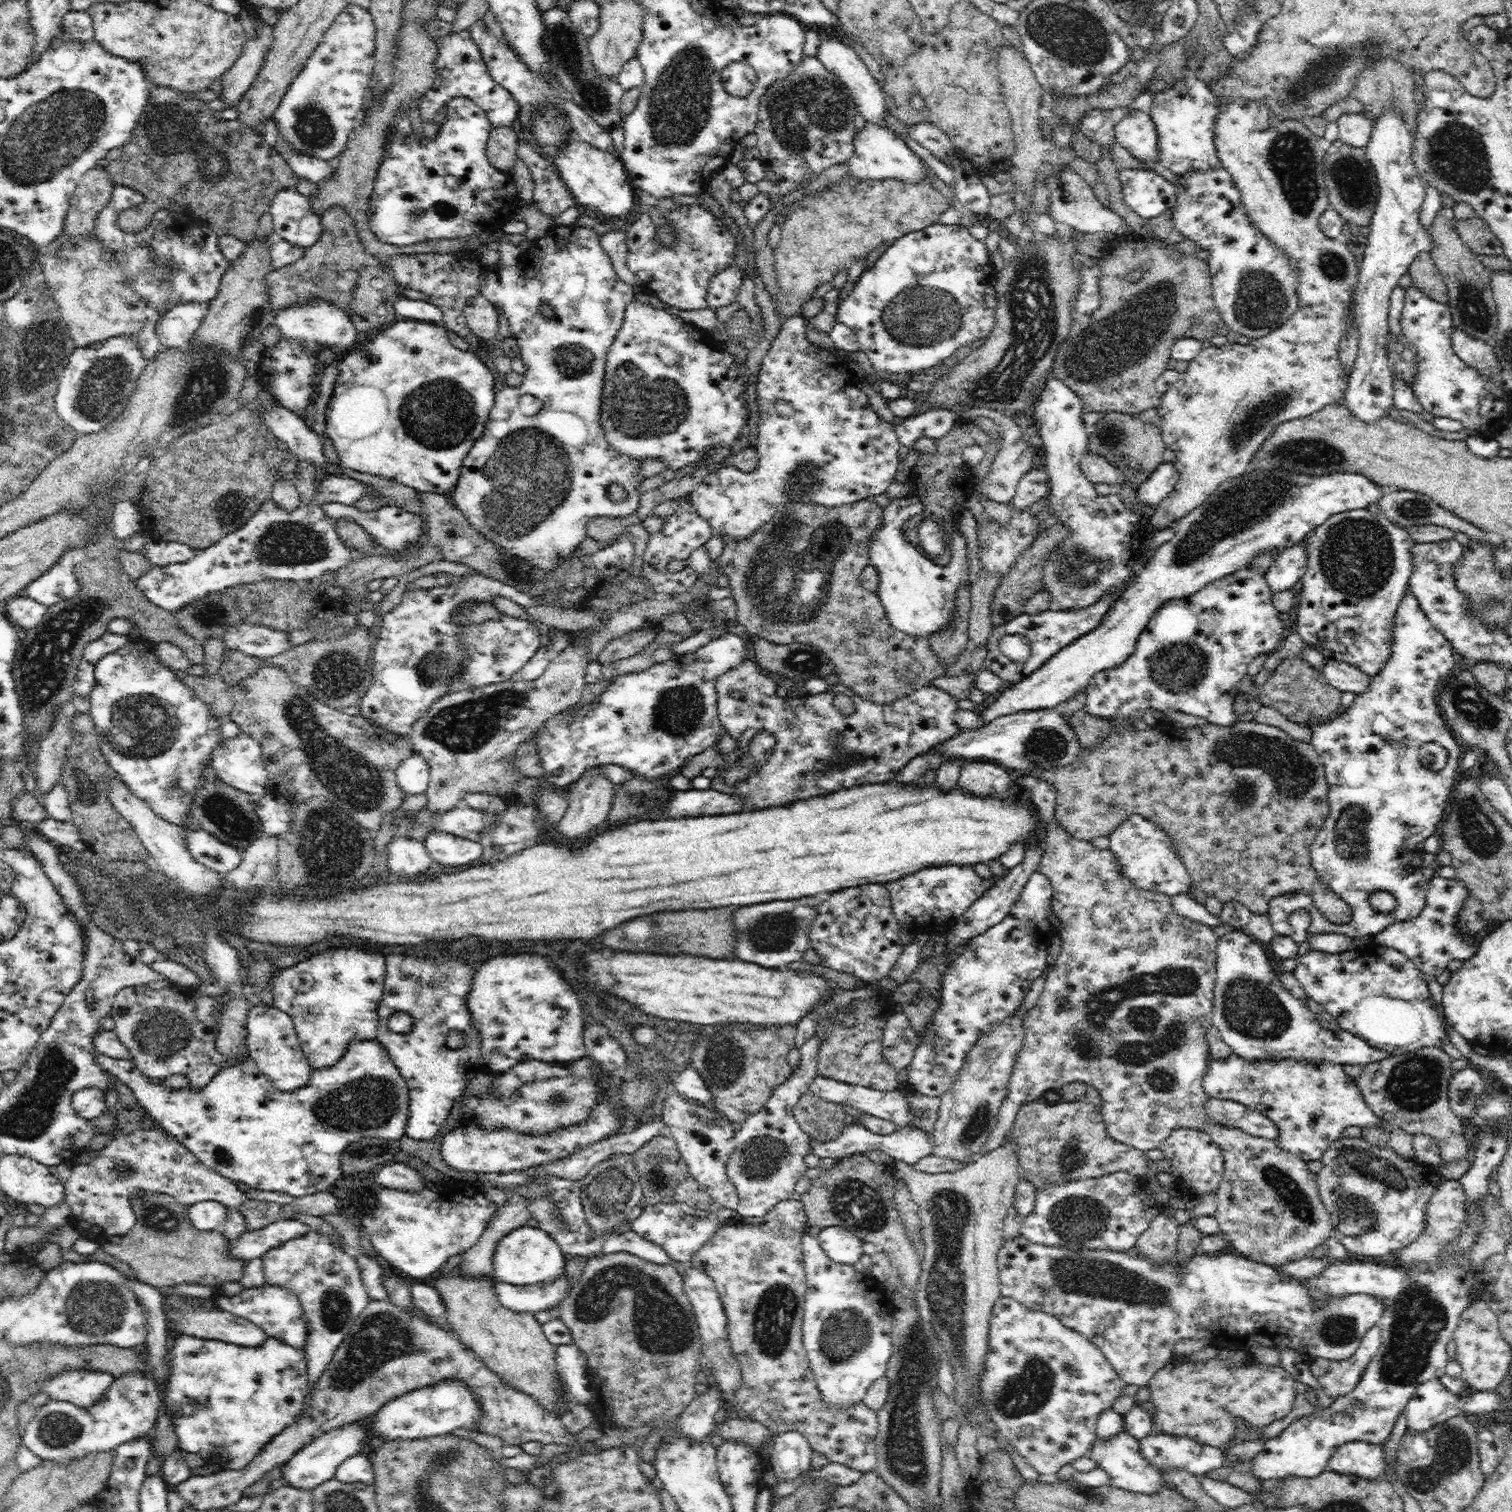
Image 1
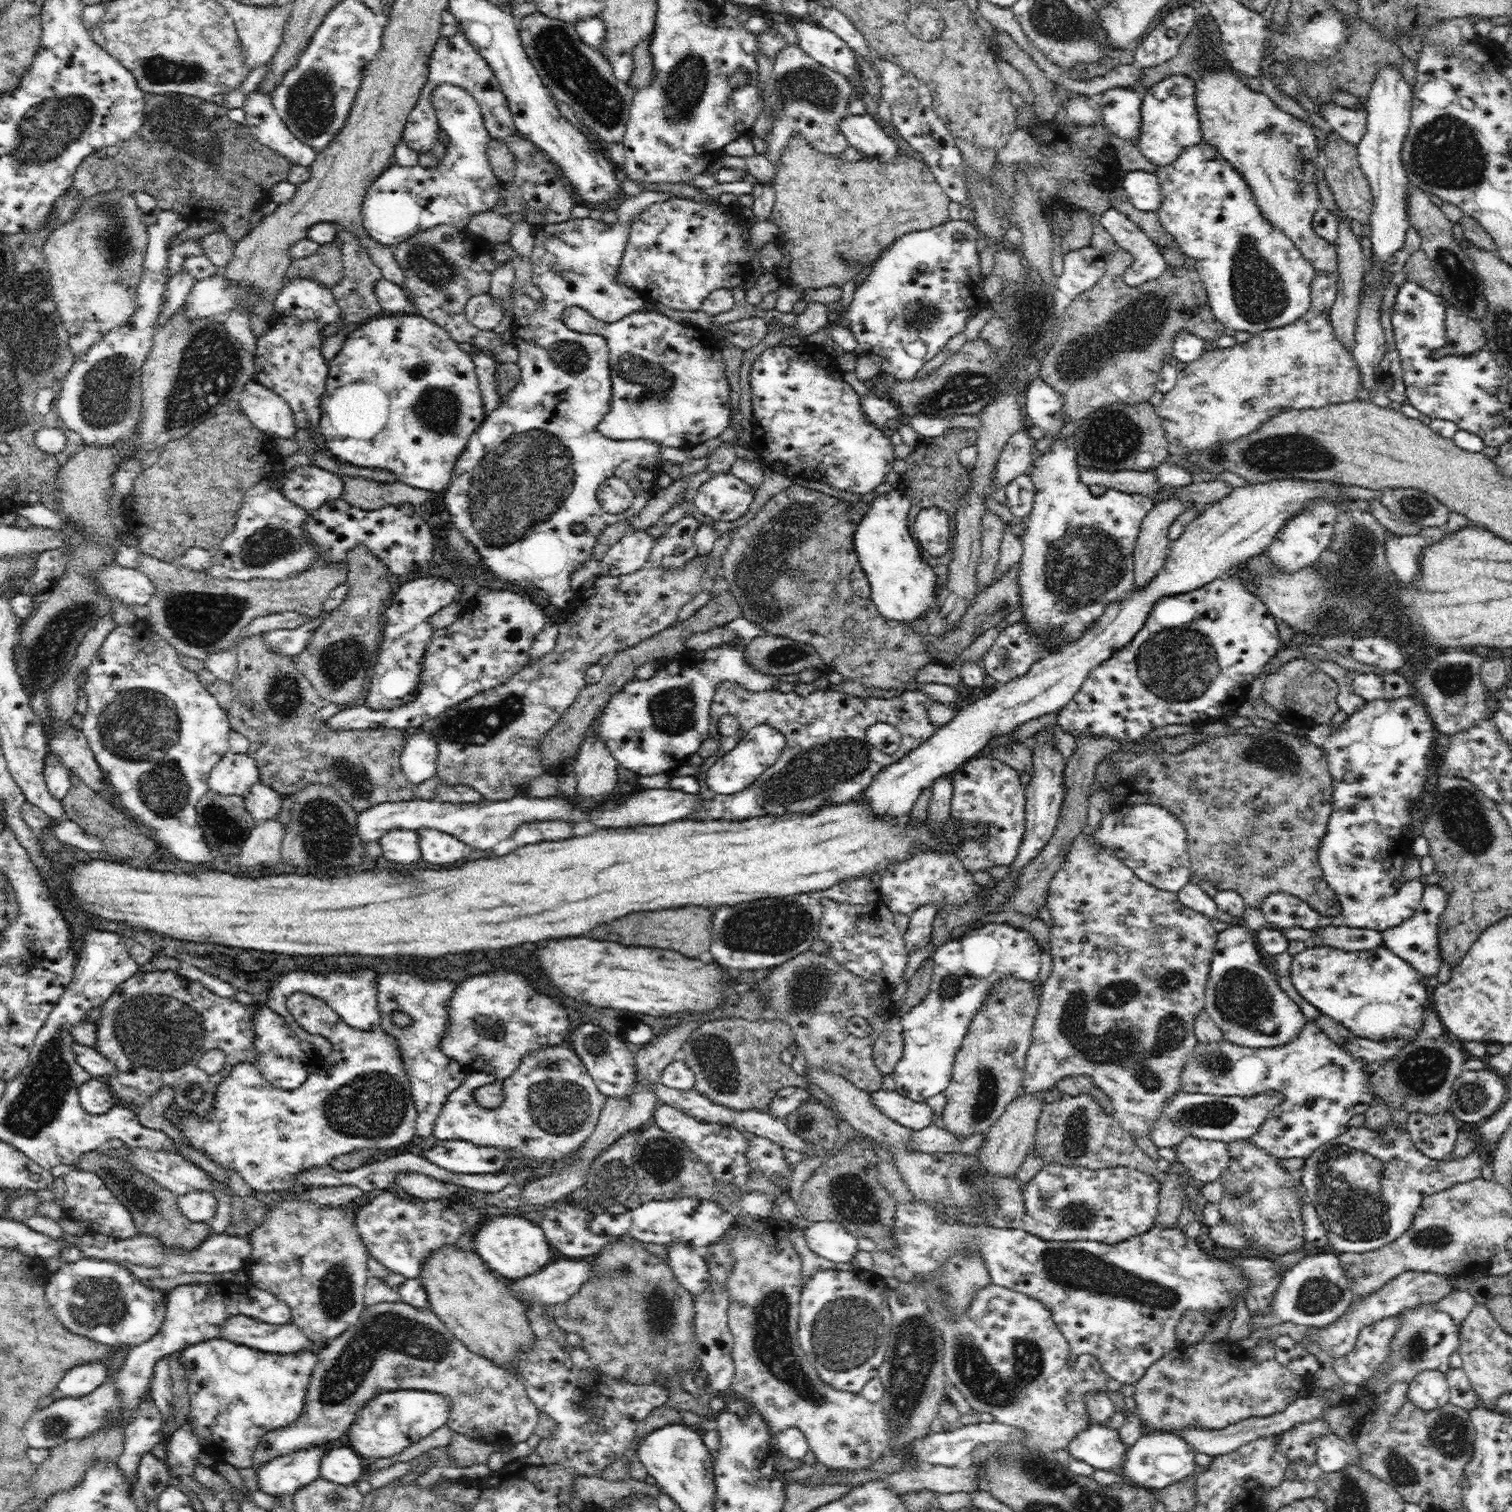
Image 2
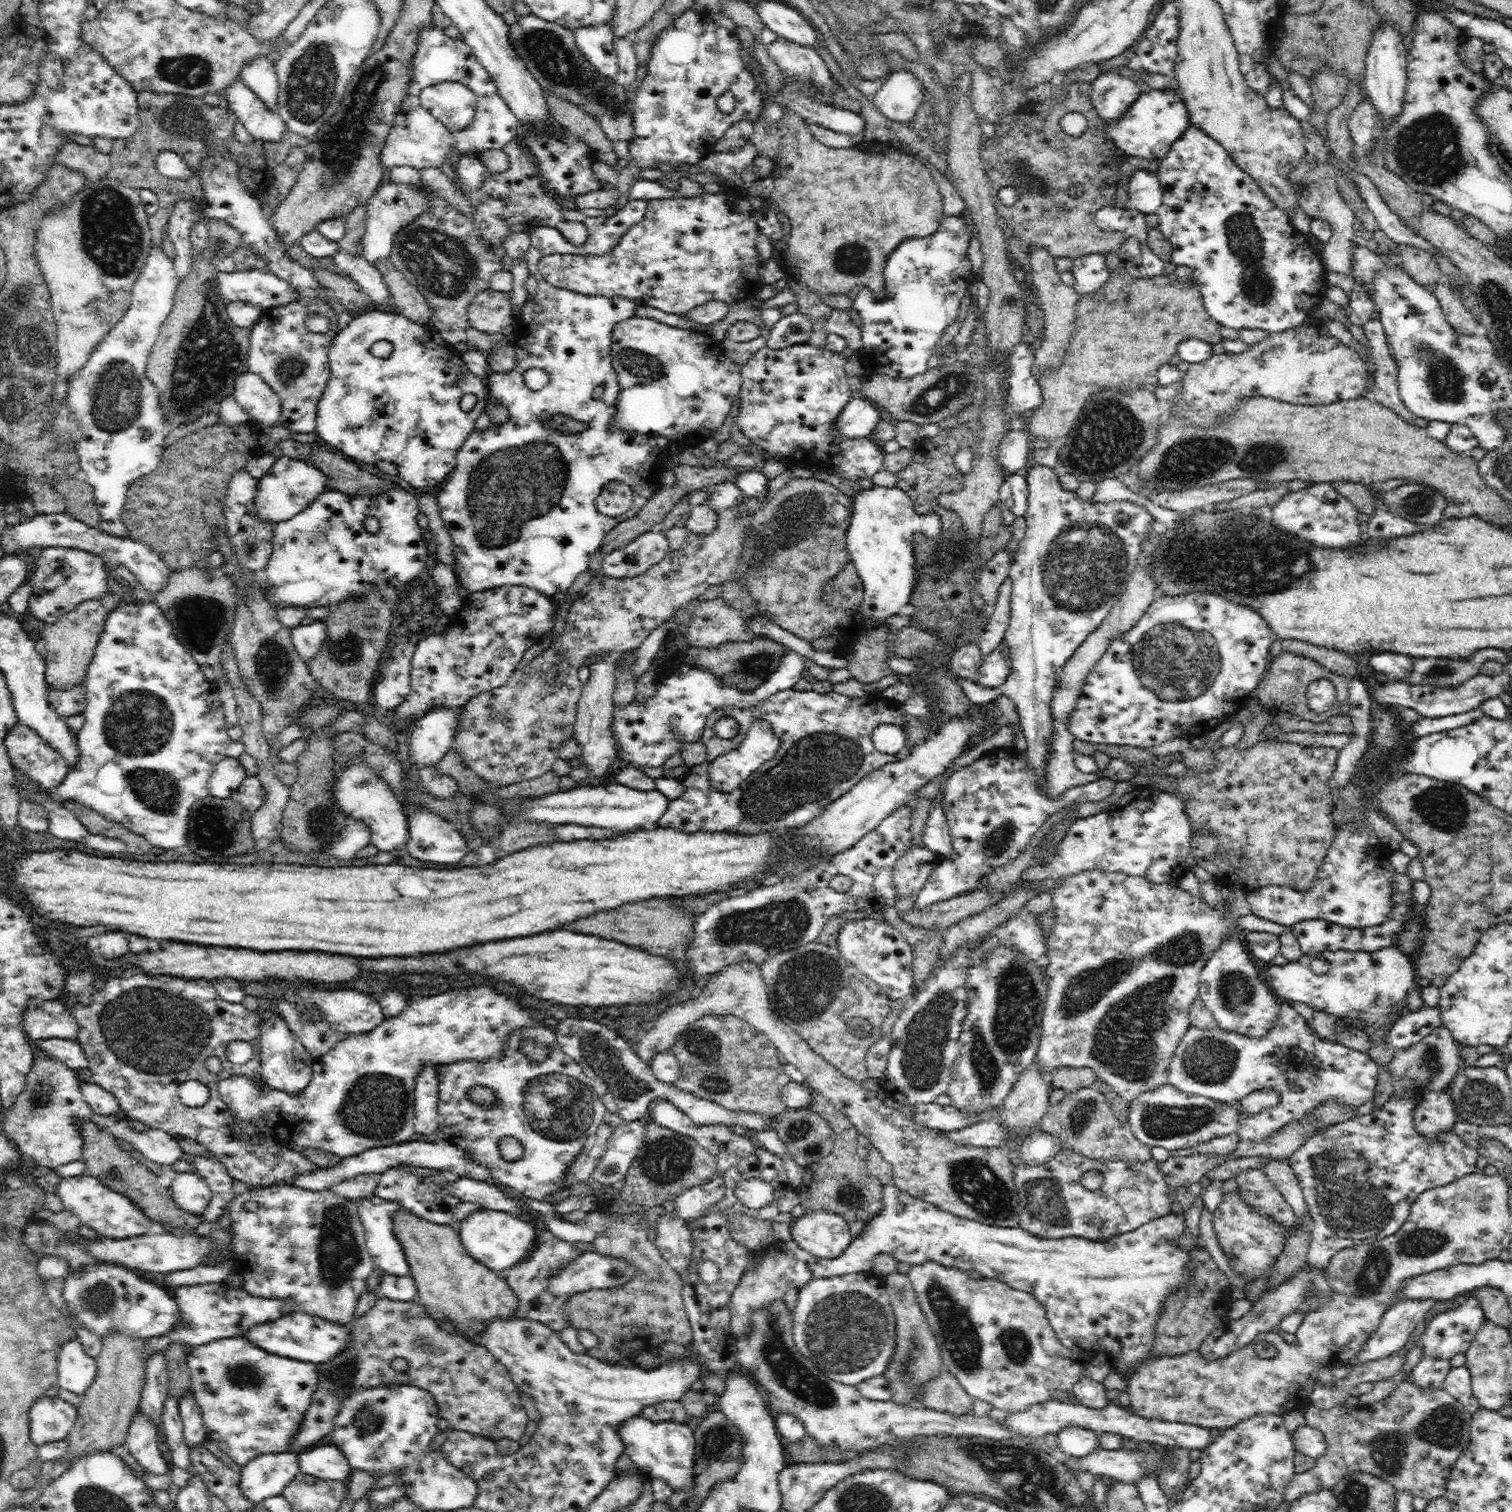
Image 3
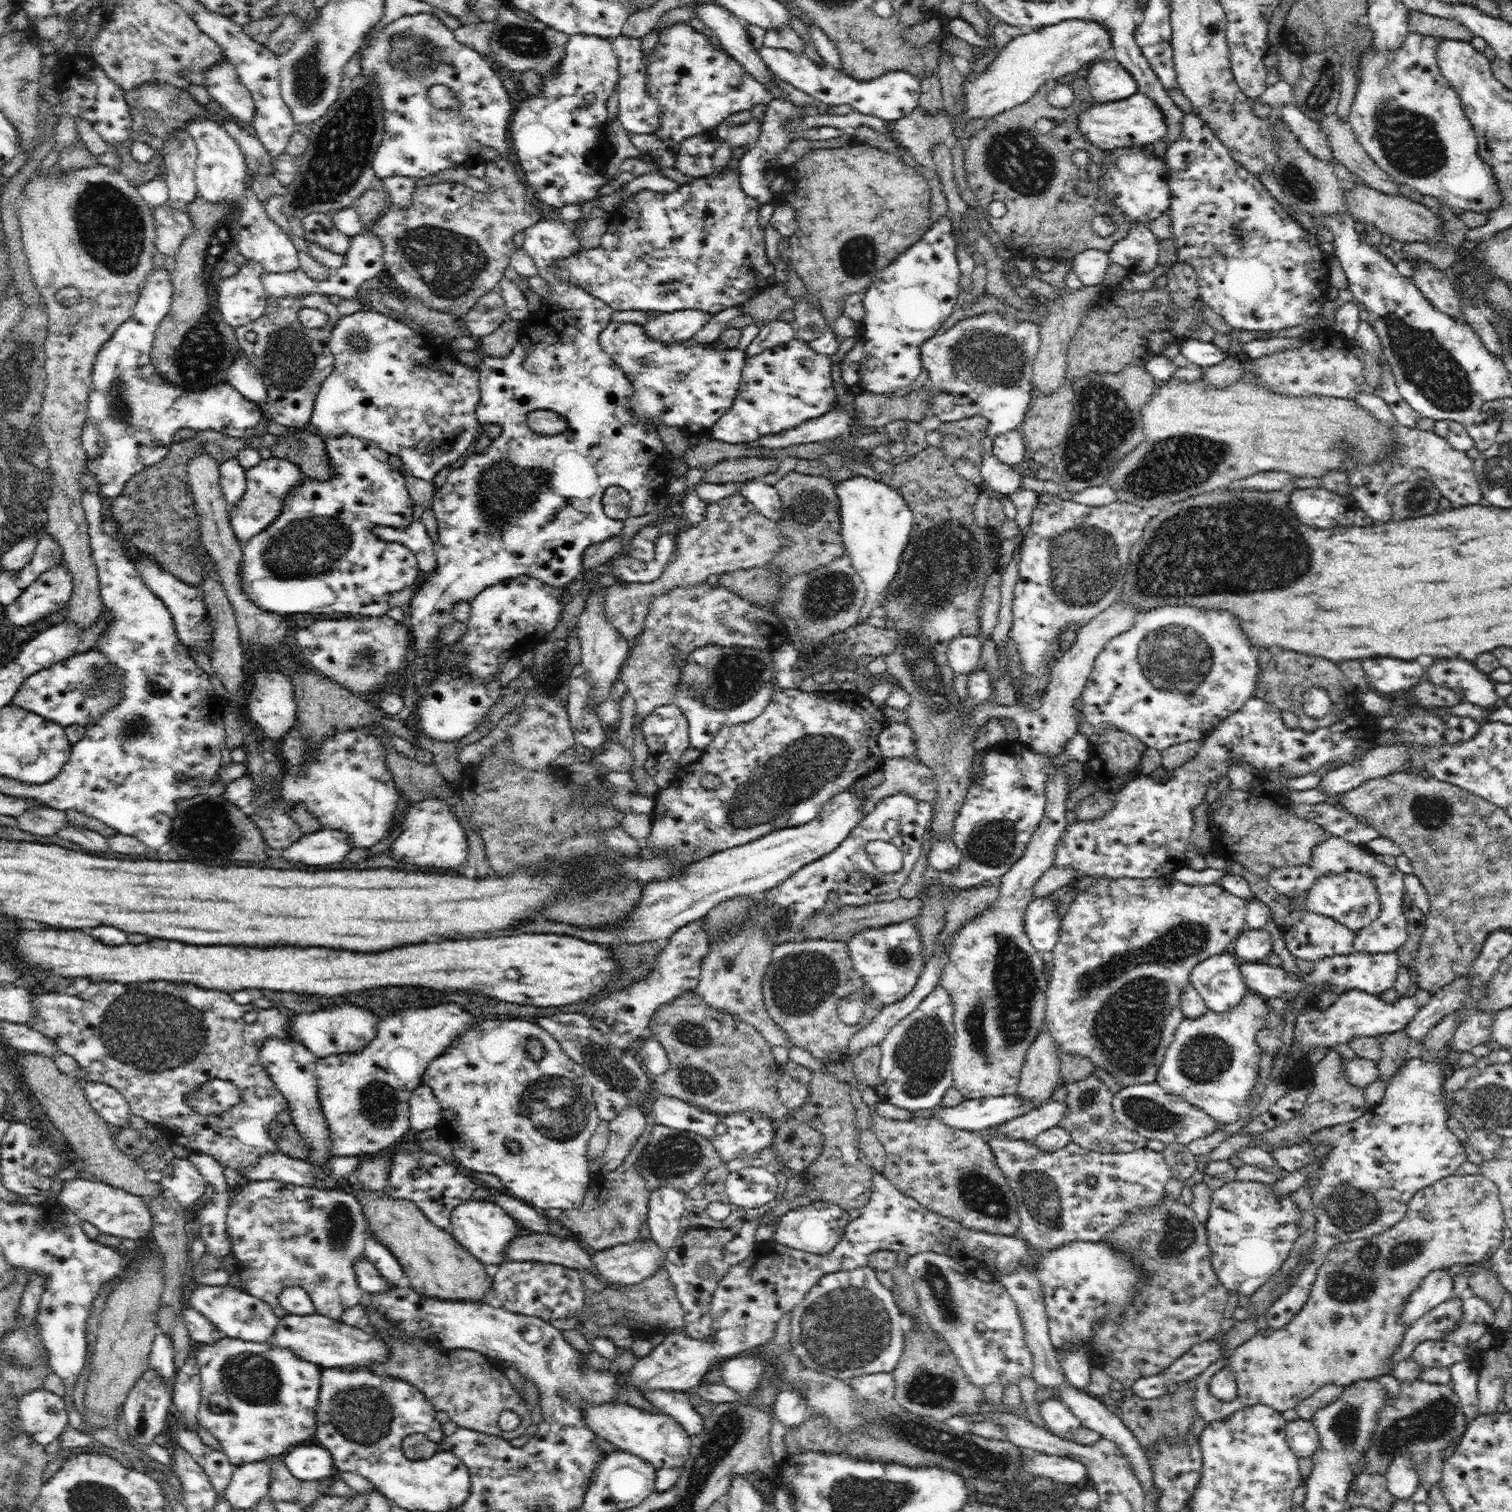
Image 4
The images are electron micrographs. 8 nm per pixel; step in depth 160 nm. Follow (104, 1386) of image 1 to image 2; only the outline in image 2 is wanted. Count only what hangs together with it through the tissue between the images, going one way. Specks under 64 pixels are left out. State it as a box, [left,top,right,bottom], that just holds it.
[57,1362,106,1397]

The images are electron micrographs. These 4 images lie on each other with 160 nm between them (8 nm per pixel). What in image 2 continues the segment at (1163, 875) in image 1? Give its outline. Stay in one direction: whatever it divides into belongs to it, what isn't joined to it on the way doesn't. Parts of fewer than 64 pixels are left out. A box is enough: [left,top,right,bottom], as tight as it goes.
[1085,804,1190,893]

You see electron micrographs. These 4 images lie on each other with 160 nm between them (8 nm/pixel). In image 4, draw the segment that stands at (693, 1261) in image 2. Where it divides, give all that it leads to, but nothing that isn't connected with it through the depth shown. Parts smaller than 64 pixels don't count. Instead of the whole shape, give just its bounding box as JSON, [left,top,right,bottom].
[647,1186,686,1253]

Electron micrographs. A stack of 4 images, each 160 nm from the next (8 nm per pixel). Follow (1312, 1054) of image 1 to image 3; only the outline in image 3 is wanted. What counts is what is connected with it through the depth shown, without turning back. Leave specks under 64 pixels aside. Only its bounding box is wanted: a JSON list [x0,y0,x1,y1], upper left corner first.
[1198,931,1442,1051]

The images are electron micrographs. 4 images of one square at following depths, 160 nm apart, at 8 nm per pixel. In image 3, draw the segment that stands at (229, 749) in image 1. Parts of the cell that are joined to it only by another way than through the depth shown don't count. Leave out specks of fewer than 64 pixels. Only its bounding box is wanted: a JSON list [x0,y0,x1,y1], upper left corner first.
[209,756,246,798]

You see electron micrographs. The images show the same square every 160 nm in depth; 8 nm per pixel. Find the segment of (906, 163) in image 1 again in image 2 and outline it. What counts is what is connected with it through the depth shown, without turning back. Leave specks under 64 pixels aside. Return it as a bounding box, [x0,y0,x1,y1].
[839,114,900,163]

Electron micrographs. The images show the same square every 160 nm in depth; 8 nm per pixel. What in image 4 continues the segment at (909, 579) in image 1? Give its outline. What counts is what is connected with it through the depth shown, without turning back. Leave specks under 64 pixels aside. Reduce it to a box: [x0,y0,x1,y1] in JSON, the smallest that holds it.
[835,475,912,622]

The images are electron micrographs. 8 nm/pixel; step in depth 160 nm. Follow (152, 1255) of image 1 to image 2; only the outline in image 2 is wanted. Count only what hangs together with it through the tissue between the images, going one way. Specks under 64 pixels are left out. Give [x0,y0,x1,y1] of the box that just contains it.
[76,1150,211,1250]

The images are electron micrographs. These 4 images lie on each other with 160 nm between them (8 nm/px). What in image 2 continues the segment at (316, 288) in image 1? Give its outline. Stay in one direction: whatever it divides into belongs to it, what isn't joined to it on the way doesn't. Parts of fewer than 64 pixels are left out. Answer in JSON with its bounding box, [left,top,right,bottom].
[285,235,344,289]

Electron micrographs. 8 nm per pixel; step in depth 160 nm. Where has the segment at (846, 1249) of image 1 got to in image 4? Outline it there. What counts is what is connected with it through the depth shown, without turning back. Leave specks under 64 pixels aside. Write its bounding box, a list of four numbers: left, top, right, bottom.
[772,1201,850,1254]

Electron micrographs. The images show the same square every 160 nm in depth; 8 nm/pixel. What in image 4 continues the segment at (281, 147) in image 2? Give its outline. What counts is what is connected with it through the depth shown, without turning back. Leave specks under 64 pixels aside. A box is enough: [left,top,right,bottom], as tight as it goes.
[204,58,256,128]

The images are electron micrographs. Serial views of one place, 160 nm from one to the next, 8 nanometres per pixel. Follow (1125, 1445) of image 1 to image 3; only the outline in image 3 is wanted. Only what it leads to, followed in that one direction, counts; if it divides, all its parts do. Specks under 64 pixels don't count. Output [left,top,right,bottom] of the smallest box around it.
[1056,1426,1100,1458]

